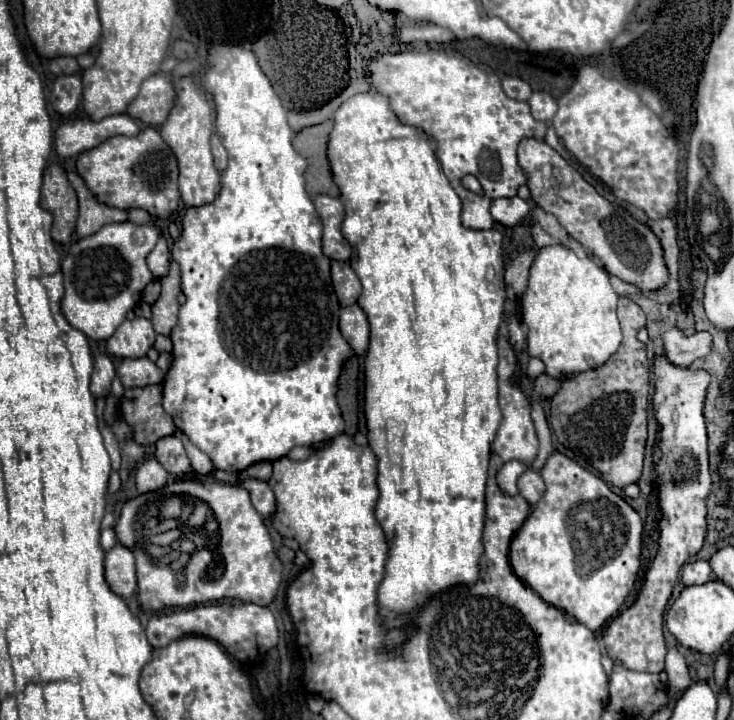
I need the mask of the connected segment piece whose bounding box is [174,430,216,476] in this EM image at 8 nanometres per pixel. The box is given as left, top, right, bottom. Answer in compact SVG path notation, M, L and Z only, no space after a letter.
M176 430L174 434L182 440L182 444L184 444L184 448L186 448L186 454L188 454L188 458L190 458L190 462L192 462L192 468L194 468L200 476L212 476L214 470L216 470L214 464L212 464L212 460L210 460L200 448L196 448L196 446L188 440L186 434L182 434L180 430Z

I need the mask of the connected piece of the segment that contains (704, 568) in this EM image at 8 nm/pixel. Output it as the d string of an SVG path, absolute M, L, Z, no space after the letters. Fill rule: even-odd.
M694 560L688 562L682 568L682 582L684 586L698 586L698 584L706 584L712 578L712 570L708 566L706 560Z

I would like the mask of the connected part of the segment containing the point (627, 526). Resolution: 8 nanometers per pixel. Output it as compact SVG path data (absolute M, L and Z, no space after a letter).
M554 450L540 470L546 484L544 498L532 508L526 524L516 532L510 544L510 564L520 580L524 580L542 600L554 604L578 622L586 624L593 632L620 610L630 586L636 580L640 568L640 544L642 544L642 520L638 512L614 494L608 484L582 468L562 452Z

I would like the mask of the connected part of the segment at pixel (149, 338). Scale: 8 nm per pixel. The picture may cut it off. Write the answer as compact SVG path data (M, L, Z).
M134 318L124 320L114 336L106 342L106 350L112 356L118 358L142 358L146 352L154 346L156 332L152 328L152 322L146 318Z

